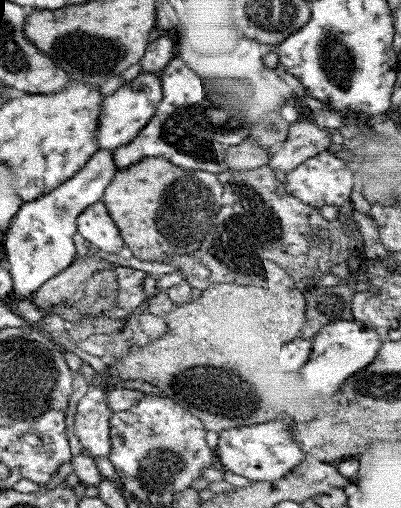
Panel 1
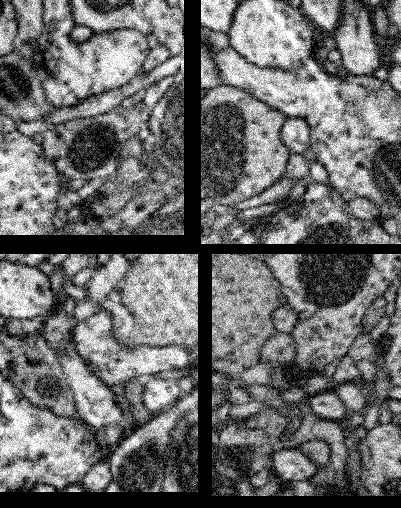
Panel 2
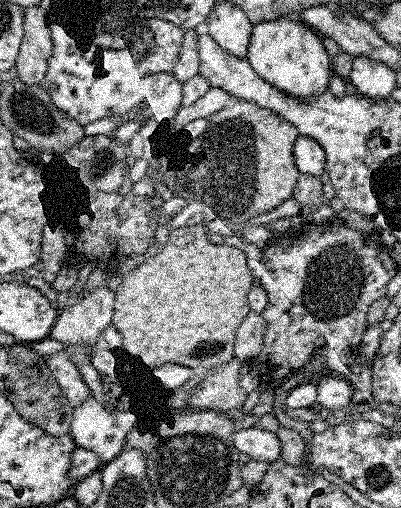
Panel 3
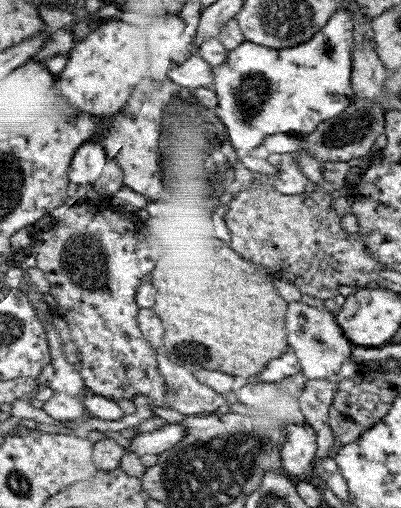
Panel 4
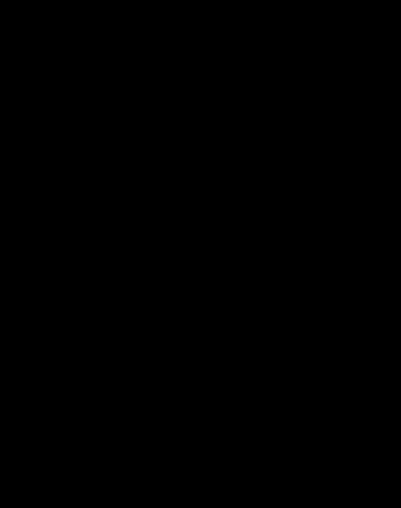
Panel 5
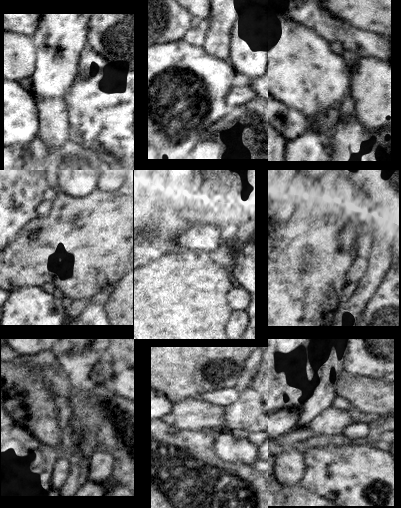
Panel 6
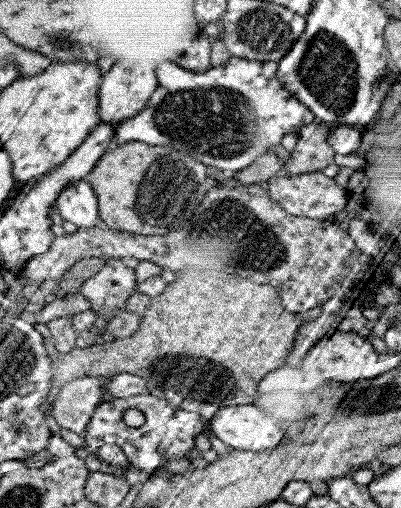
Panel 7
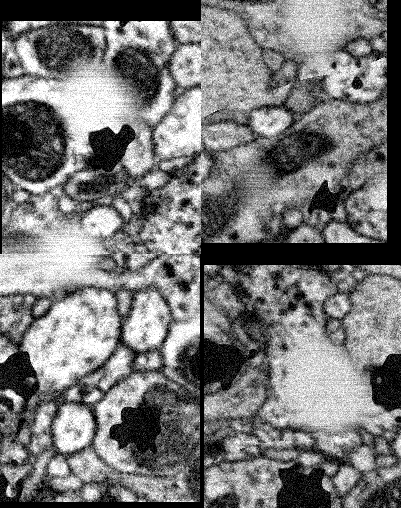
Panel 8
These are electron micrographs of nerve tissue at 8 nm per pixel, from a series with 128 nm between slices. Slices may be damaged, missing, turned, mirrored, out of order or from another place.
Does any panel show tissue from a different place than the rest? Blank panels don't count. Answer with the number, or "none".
none

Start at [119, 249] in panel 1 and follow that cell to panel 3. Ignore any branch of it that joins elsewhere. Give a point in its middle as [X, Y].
[310, 157]

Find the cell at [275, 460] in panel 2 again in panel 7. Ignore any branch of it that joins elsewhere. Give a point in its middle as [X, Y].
[245, 428]

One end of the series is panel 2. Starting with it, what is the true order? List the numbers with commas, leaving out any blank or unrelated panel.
2, 3, 4, 6, 8, 7, 1

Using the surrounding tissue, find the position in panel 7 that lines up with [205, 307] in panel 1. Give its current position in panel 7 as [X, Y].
[187, 295]

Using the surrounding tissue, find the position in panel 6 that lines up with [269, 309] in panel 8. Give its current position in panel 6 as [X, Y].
[312, 279]

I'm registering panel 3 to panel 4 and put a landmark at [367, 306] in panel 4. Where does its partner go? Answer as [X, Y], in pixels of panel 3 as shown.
[30, 303]

